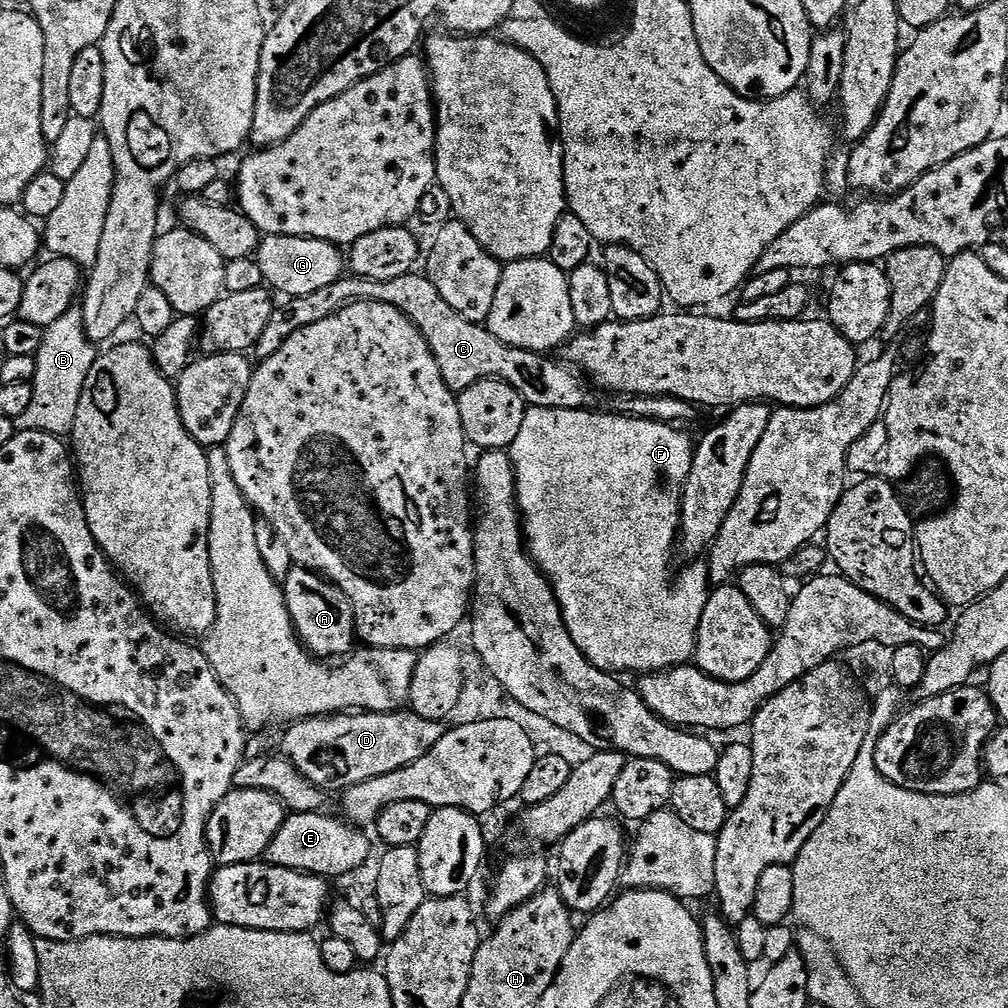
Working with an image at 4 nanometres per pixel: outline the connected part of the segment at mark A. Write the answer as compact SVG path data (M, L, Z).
M294 566L288 577L282 581L284 601L292 619L292 626L300 643L317 658L340 656L344 658L353 651L352 640L357 639L356 610L350 598L332 581L324 579L309 568Z

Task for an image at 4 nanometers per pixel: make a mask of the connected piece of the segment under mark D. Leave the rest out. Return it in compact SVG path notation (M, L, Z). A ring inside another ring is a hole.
M411 710L394 712L361 712L355 714L333 714L317 716L296 723L287 729L284 736L283 755L314 786L323 788L325 793L343 793L346 788L353 788L362 782L370 782L370 778L378 778L382 774L390 774L394 770L402 770L402 766L410 766L410 762L418 762L422 754L426 754L442 737L446 728L441 721L427 720L417 716Z

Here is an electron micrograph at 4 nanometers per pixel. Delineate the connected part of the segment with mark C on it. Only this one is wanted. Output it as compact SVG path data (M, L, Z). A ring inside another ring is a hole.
M413 270L402 278L390 278L386 282L341 278L330 286L322 286L322 290L314 294L295 297L291 301L292 312L288 308L280 307L273 311L270 322L266 322L266 330L262 330L262 338L258 338L256 343L255 359L261 361L278 354L278 350L282 350L282 342L286 342L290 334L306 326L314 326L314 322L322 322L322 318L330 318L346 306L369 300L394 306L402 315L410 318L410 322L414 322L416 329L431 346L448 389L454 393L464 392L480 380L495 378L514 386L514 390L522 394L525 404L534 408L588 410L593 407L597 393L583 372L567 362L559 364L558 361L551 360L548 357L551 355L543 351L519 348L502 342L484 324L475 324L462 318L462 314L458 314L458 310L454 310L454 306L450 306L450 302L446 302L442 294L438 294L438 286L434 286L432 279L426 274L420 273L419 276L418 273L419 271Z

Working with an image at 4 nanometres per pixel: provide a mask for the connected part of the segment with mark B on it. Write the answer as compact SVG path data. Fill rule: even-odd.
M70 307L44 330L43 340L34 358L34 401L30 402L26 414L15 421L17 431L44 432L59 436L71 433L85 380L98 355L95 348L97 347L93 341L84 332L84 313L81 307Z

